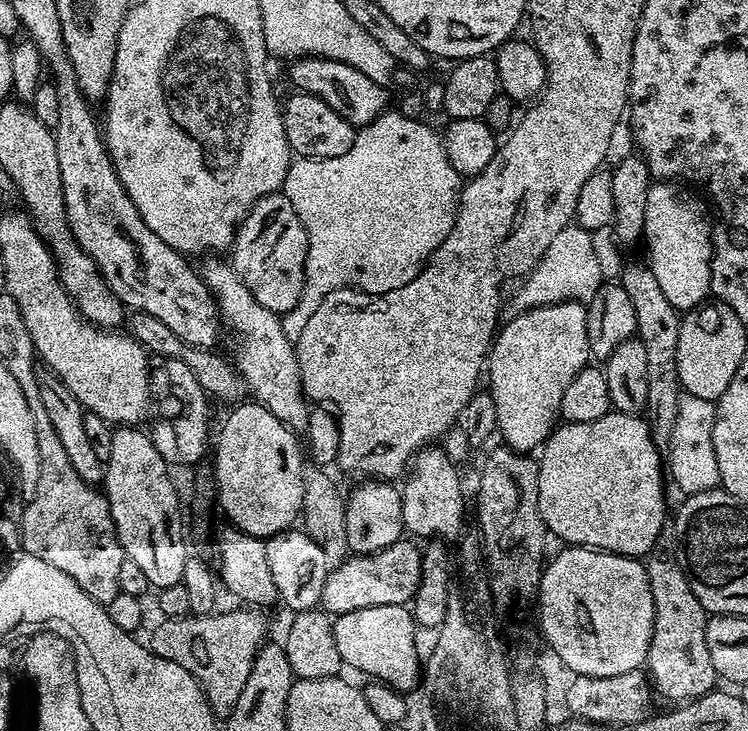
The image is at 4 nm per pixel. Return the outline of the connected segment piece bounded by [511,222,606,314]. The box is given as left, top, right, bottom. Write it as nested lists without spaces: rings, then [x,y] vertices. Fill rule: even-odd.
[[[573,222],[562,230],[546,246],[546,254],[535,268],[523,277],[520,289],[512,300],[512,312],[519,314],[529,312],[531,308],[541,308],[547,304],[561,304],[567,300],[586,302],[593,292],[597,292],[601,284],[605,283],[601,268],[598,267],[597,256],[594,255],[592,233]]]

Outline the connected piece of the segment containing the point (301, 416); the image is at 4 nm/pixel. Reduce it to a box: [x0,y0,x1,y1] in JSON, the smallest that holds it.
[199,258,309,434]

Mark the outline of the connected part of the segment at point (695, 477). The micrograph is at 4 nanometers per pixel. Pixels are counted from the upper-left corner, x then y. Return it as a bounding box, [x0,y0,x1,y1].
[666,395,720,496]

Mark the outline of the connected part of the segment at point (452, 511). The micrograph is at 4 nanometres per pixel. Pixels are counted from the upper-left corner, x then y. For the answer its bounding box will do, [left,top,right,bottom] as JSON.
[400,446,466,542]

